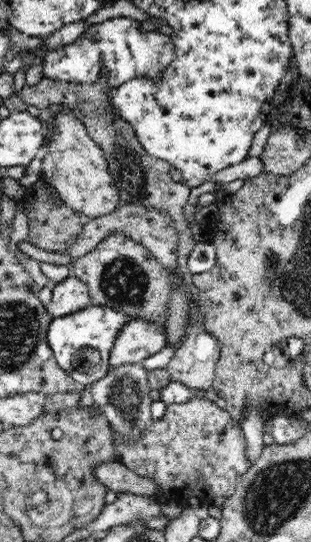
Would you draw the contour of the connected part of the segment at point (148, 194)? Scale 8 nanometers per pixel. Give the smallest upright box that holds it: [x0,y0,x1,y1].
[19,77,199,305]

